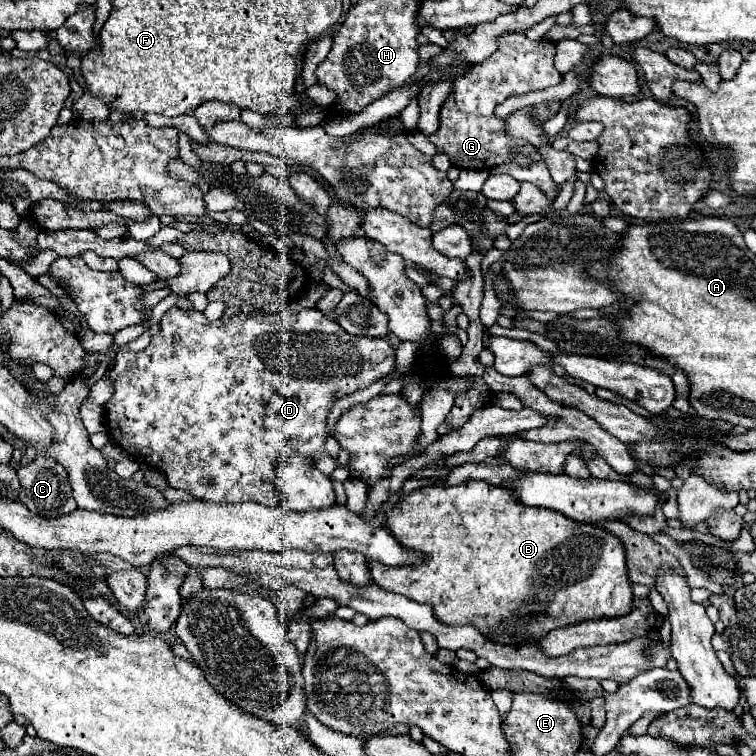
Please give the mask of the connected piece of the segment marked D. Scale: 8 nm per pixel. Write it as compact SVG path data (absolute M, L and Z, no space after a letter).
M170 308L160 322L160 332L152 336L150 344L142 352L124 352L120 350L114 358L112 368L108 370L110 380L114 382L114 396L106 402L106 426L112 442L118 444L126 454L136 458L138 462L146 462L150 466L144 468L144 482L156 486L158 490L166 490L168 484L172 488L180 488L184 492L190 492L192 496L208 502L222 502L222 504L240 504L240 502L258 502L264 506L278 506L280 502L270 502L270 492L274 492L274 468L276 458L290 456L292 452L300 452L308 458L312 458L314 452L324 448L324 442L328 438L328 426L326 416L328 410L336 400L340 400L346 394L352 394L360 388L366 388L374 384L376 380L384 378L386 374L396 370L396 350L388 344L388 338L358 338L346 334L336 322L328 320L320 310L300 310L298 314L290 312L278 312L278 314L238 314L228 320L206 320L202 312L198 310L180 310Z

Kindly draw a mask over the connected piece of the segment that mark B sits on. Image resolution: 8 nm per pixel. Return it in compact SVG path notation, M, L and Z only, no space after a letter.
M466 480L458 486L434 486L432 484L432 486L424 486L420 490L414 490L402 502L398 502L390 510L386 510L384 528L394 532L394 536L398 536L398 540L402 540L402 544L406 544L406 548L414 548L416 552L424 552L426 560L422 560L422 564L418 564L414 568L386 568L384 564L378 564L376 560L368 560L372 580L388 592L408 596L414 602L430 604L434 610L434 616L440 622L446 622L448 626L472 624L488 640L496 642L496 644L506 644L506 646L536 644L538 640L542 640L542 636L546 636L548 632L552 632L556 628L564 628L564 626L570 626L570 624L576 624L582 620L594 620L594 618L602 620L602 616L618 618L618 616L624 616L632 610L634 596L632 596L632 586L630 586L630 580L626 574L626 552L624 552L622 542L616 536L612 536L610 532L606 532L602 528L580 528L580 524L576 520L570 520L570 518L566 518L554 510L522 506L520 502L516 502L516 498L506 488L492 486L484 480Z

